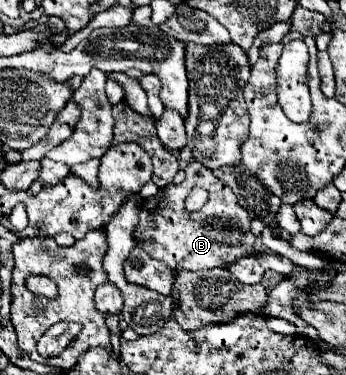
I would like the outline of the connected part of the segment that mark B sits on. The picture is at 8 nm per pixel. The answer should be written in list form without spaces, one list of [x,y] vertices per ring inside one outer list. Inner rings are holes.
[[[192,161],[186,167],[186,179],[182,183],[170,183],[158,189],[154,197],[142,201],[134,243],[152,259],[166,263],[172,271],[202,271],[218,267],[224,259],[240,259],[248,255],[248,247],[256,245],[256,237],[250,231],[250,217],[240,207],[236,195],[212,171],[208,171],[208,167]],[[194,187],[204,187],[208,191],[208,203],[200,211],[188,213],[184,201]]]

